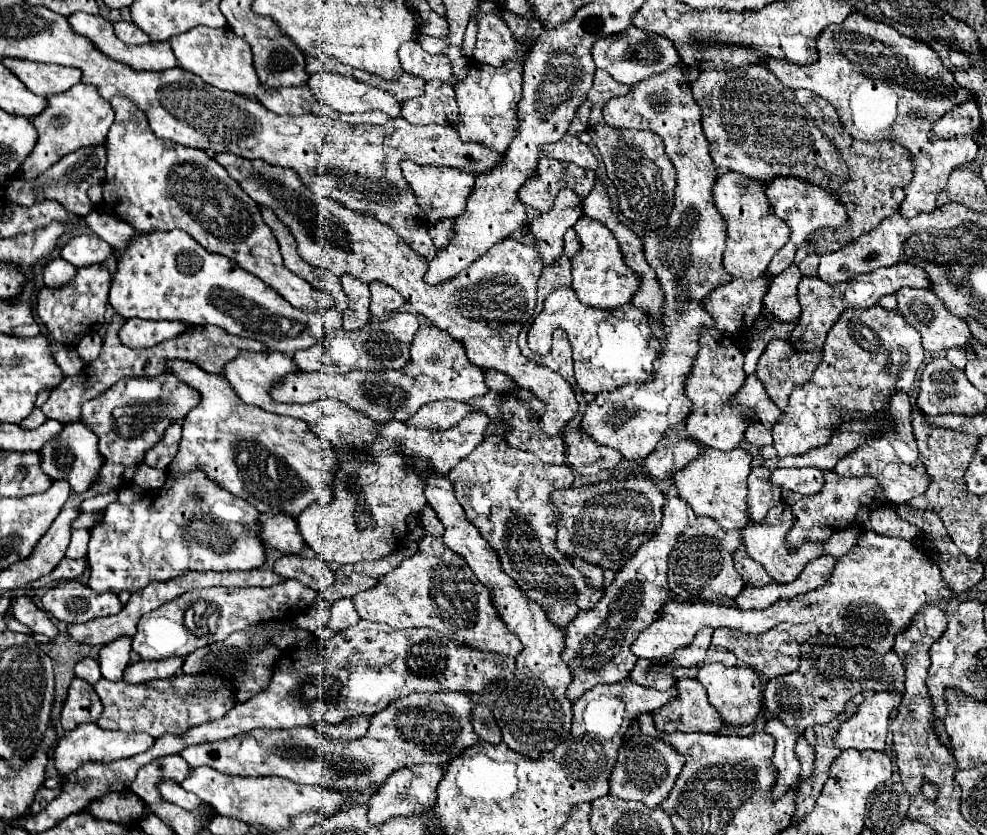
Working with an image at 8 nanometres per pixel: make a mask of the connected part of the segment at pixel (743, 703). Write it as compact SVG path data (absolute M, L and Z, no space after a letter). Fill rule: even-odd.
M711 663L699 669L697 679L707 689L709 703L717 709L723 723L731 727L745 727L755 721L757 713L761 711L761 681L751 667L725 667L721 663Z

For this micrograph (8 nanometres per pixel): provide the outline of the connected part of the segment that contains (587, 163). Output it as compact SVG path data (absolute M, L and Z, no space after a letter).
M585 101L579 107L576 115L576 117L581 117L581 119L573 119L567 130L567 135L563 135L561 141L543 147L543 155L553 157L553 159L559 159L559 161L571 161L571 163L575 163L575 165L579 165L583 169L595 169L597 167L595 155L591 153L589 145L581 143L578 139L578 134L583 131L583 126L584 130L586 129L590 108L591 102Z

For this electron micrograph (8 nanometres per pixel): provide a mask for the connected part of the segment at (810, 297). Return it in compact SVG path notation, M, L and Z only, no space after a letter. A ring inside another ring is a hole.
M909 263L903 265L891 265L891 267L881 267L875 269L867 275L859 275L855 279L849 279L839 285L827 285L819 277L801 277L799 287L797 287L797 297L801 303L801 321L795 327L795 331L789 335L789 343L793 345L795 351L821 351L827 331L831 329L831 323L839 319L839 315L847 307L873 307L883 295L895 293L901 287L925 287L929 289L929 279L921 267L913 267Z

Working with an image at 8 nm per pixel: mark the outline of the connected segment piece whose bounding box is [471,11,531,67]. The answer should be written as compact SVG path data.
M473 11L471 15L475 15L477 23L479 23L477 45L473 51L473 57L477 63L501 67L515 55L523 55L523 57L529 55L531 49L525 43L515 41L509 27L501 21L499 15L495 15L495 13L485 15L485 13L477 13L477 11Z

